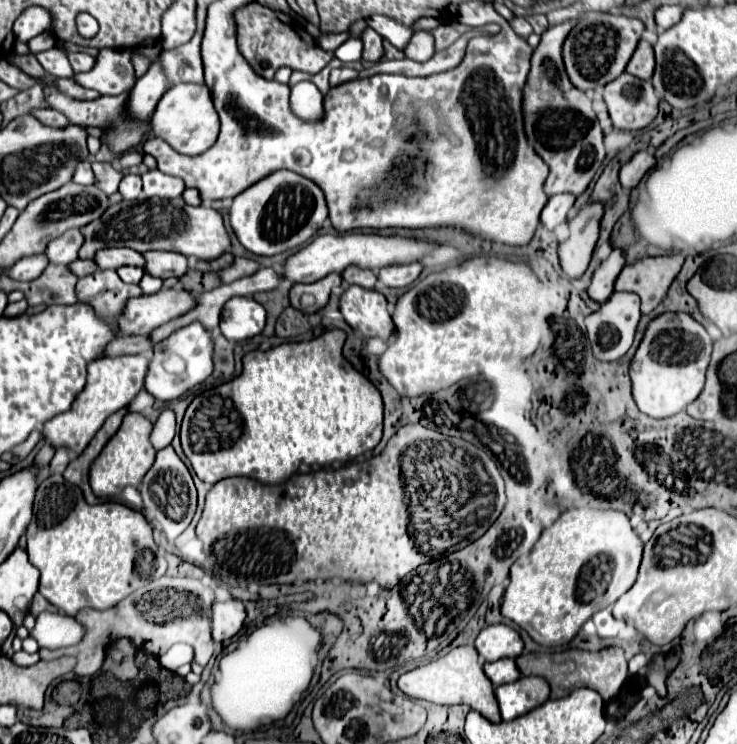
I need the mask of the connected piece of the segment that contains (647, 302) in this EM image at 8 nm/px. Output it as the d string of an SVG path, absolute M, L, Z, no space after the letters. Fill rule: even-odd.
M685 255L641 259L629 267L623 267L615 281L615 291L629 291L639 295L641 313L649 315L665 299L665 293L681 271L683 261Z

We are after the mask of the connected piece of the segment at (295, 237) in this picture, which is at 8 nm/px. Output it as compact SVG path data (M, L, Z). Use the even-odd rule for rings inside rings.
M277 171L265 181L251 185L233 199L229 223L239 243L255 255L277 255L307 243L327 219L327 205L321 189L293 171Z

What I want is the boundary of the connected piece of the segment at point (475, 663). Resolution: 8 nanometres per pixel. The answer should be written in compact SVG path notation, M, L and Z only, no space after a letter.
M467 645L455 647L447 655L439 657L437 661L431 661L427 665L421 665L413 671L403 673L397 681L397 685L407 697L425 699L425 701L431 701L431 703L437 703L437 705L465 703L471 709L479 711L491 723L501 721L499 705L497 705L497 699L495 699L495 693L493 693L493 685L487 679L487 675L483 673L483 667L479 663L475 647L467 647Z

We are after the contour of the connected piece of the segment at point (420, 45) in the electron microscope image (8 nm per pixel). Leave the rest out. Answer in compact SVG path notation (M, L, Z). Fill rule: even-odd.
M417 31L405 49L405 57L413 61L427 61L431 59L433 53L435 53L435 47L433 47L433 37L429 35L429 31Z

